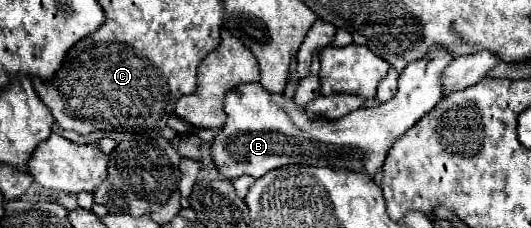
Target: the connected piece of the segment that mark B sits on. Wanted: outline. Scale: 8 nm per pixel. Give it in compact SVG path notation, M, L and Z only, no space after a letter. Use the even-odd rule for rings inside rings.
M433 45L423 59L417 59L413 63L409 63L401 77L399 77L399 89L395 93L393 99L389 99L387 103L375 105L375 107L365 107L365 109L357 109L337 121L325 121L325 119L309 119L305 115L305 111L301 107L297 107L291 99L285 99L283 95L275 95L269 93L267 89L263 89L263 85L259 83L247 83L247 85L239 85L235 89L231 89L225 95L225 113L227 113L227 121L223 125L223 131L215 137L213 143L213 159L215 165L219 167L219 171L229 177L241 177L241 175L253 175L253 177L263 177L267 171L283 167L283 165L315 165L315 167L331 167L331 169L347 169L347 171L365 171L369 177L373 177L379 167L383 165L387 151L391 149L391 145L407 131L411 129L419 117L423 117L425 113L429 113L445 95L443 89L443 69L447 69L447 65L455 59L457 55L451 53L447 47L443 45ZM279 105L295 105L295 121L279 107Z

